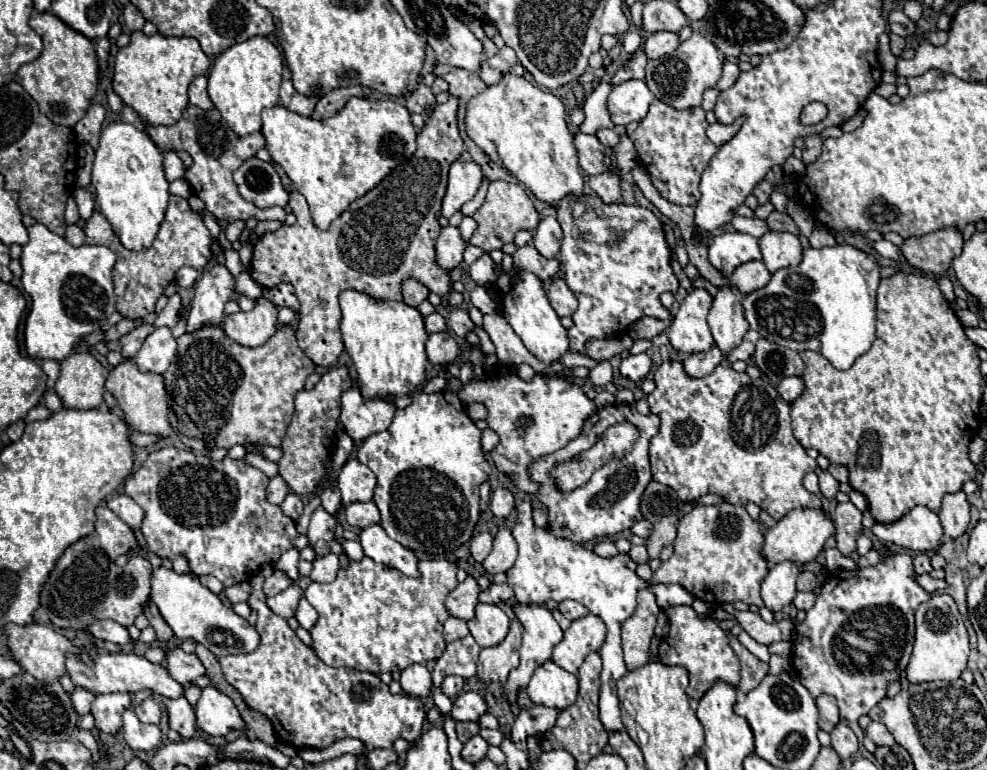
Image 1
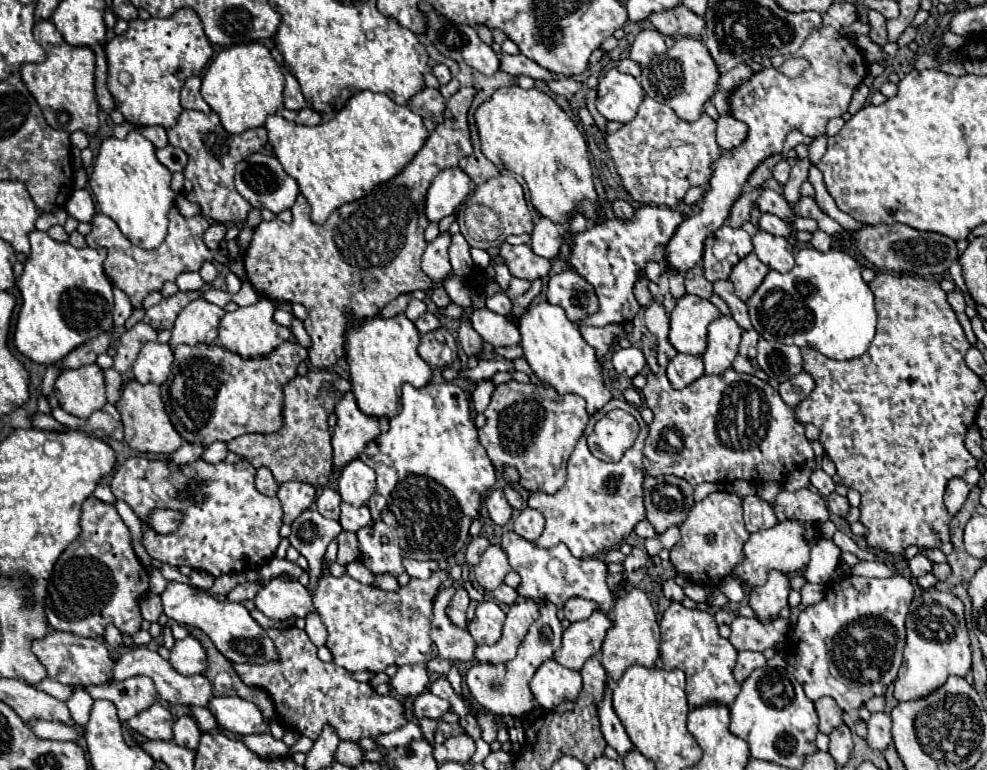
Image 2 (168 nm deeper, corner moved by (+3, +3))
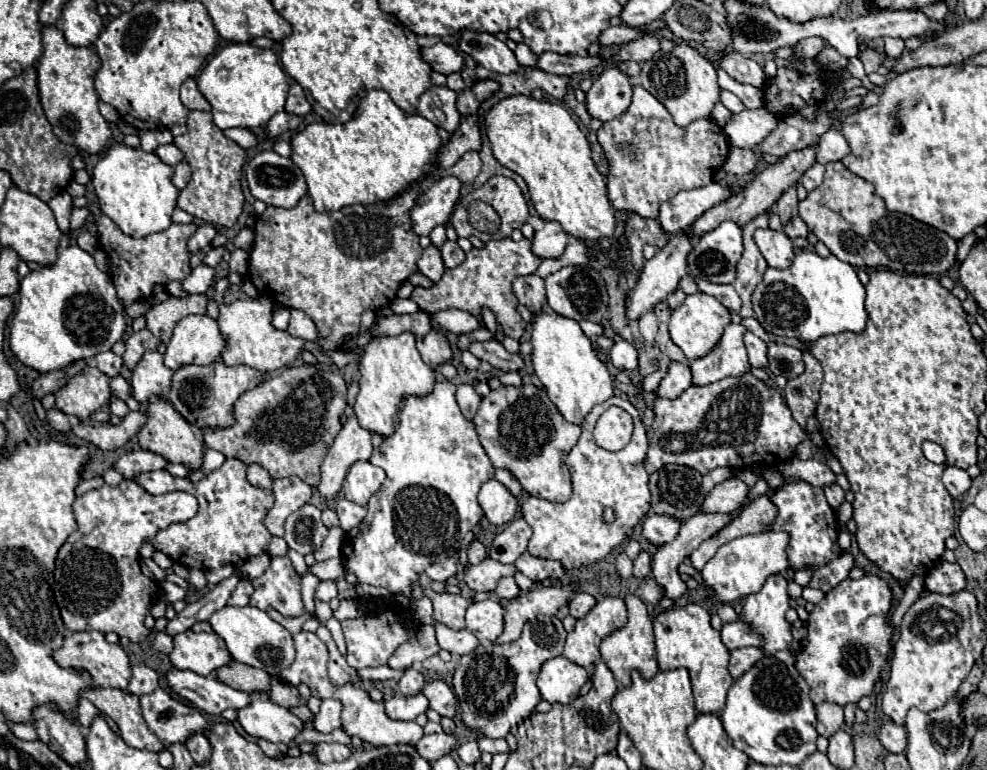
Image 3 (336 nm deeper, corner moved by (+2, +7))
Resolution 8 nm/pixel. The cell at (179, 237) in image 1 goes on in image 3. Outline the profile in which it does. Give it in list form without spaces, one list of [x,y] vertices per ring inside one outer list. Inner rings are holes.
[[[101,216],[95,224],[97,224],[97,234],[99,234],[99,248],[109,256],[111,280],[117,288],[117,296],[123,300],[125,306],[131,306],[133,302],[147,298],[155,284],[169,284],[173,280],[183,280],[189,276],[191,252],[187,248],[187,240],[197,230],[193,222],[171,224],[165,232],[159,232],[155,236],[145,236],[145,238],[125,236],[119,230],[119,226],[107,216]]]

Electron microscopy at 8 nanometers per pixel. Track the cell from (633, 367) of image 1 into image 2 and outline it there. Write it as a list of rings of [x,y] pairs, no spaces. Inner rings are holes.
[[[630,346],[630,348],[616,350],[614,356],[612,356],[612,364],[614,364],[614,370],[618,374],[632,378],[632,376],[642,372],[642,368],[646,366],[646,360],[644,360],[644,354],[638,348]]]

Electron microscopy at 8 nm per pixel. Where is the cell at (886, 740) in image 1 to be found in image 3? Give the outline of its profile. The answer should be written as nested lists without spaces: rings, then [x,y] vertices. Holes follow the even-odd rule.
[[[885,720],[877,732],[877,738],[879,742],[883,744],[883,748],[887,752],[903,752],[905,750],[905,744],[907,744],[907,734],[905,734],[905,728],[891,722],[891,720]]]

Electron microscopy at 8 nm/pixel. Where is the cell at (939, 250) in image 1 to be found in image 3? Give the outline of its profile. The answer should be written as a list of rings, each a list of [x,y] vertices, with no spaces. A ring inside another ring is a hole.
[[[829,162],[825,168],[827,170],[823,184],[809,192],[803,202],[799,202],[799,216],[809,226],[809,230],[815,232],[815,236],[831,250],[833,256],[853,266],[885,266],[891,272],[901,274],[945,274],[951,266],[955,266],[957,240],[907,214],[885,210],[885,204],[875,194],[875,188],[863,178],[849,172],[841,162]]]

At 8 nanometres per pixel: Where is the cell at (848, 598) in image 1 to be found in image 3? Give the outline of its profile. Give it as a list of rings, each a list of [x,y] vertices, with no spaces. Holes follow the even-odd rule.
[[[863,576],[859,580],[845,578],[815,604],[807,618],[807,644],[797,652],[795,668],[807,680],[811,700],[835,702],[845,706],[871,696],[883,682],[883,668],[891,652],[893,590],[885,578]]]

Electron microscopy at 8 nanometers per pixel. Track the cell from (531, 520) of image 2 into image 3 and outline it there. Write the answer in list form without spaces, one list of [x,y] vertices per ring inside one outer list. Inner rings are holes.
[[[515,518],[501,534],[495,536],[489,548],[489,556],[503,564],[513,564],[527,550],[529,538],[531,526],[527,526],[525,518]]]

